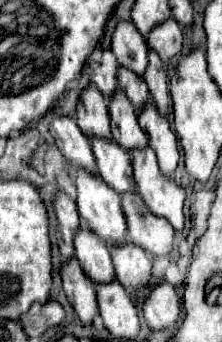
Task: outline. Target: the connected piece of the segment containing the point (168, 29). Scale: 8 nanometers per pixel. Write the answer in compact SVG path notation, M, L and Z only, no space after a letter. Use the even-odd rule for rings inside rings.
M173 18L165 20L163 24L155 26L155 30L149 32L147 46L151 50L155 50L161 56L161 60L167 64L177 54L181 54L181 48L183 48L183 30L181 30L181 26Z

